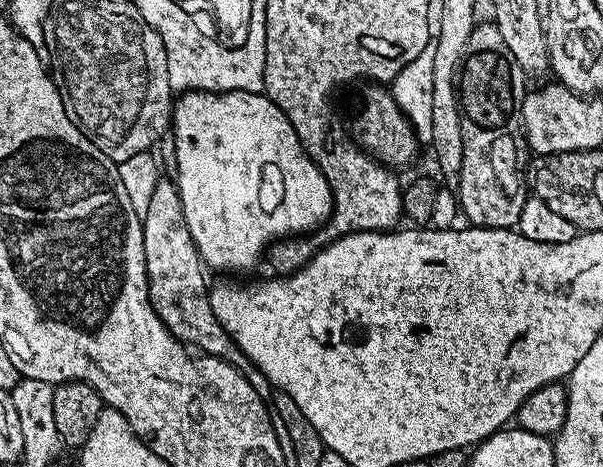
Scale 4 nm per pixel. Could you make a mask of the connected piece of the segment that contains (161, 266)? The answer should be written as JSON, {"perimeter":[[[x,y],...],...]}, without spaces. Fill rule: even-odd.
{"perimeter":[[[158,181],[150,203],[143,211],[143,252],[145,253],[145,267],[149,281],[149,299],[166,328],[186,347],[200,352],[210,358],[221,358],[231,363],[255,388],[261,398],[272,399],[275,388],[259,372],[259,368],[245,355],[231,340],[231,336],[219,324],[215,312],[211,308],[209,292],[210,283],[205,283],[207,267],[201,260],[195,240],[191,240],[191,232],[183,216],[183,204],[177,191],[176,181]]]}

